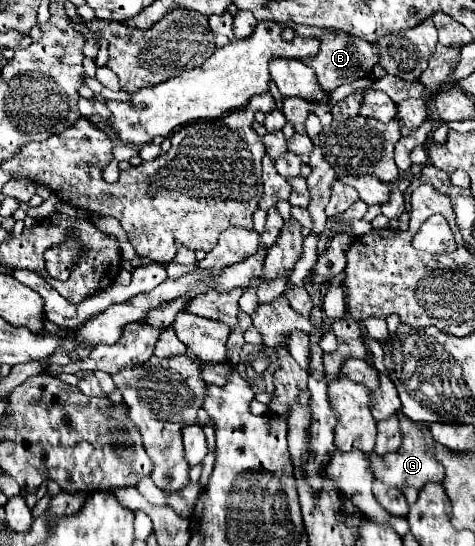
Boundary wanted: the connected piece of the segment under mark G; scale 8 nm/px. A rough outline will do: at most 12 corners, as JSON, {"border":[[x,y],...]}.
{"border":[[396,414],[402,444],[378,458],[374,478],[392,488],[442,482],[430,428]]}

